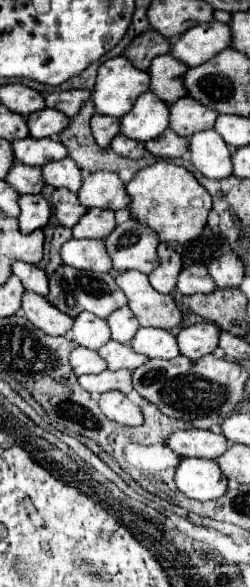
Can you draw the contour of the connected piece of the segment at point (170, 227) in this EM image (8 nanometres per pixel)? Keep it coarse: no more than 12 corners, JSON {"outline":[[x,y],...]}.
{"outline":[[163,160],[125,184],[131,218],[161,244],[199,238],[211,196]]}

